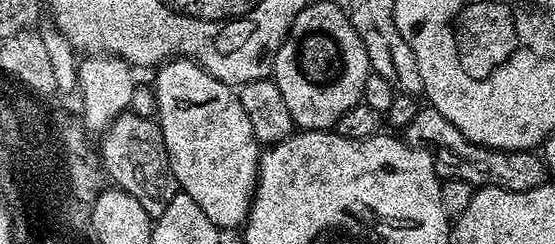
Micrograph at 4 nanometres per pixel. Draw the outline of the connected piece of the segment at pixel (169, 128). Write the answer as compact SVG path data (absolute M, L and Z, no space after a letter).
M182 57L162 64L155 73L153 88L158 107L157 122L165 137L165 149L169 153L175 180L185 194L201 205L205 217L209 217L216 227L238 228L246 220L251 200L255 198L261 144L253 133L253 125L249 125L249 117L241 105L236 88L230 83L217 81L217 77L210 75L198 63Z

